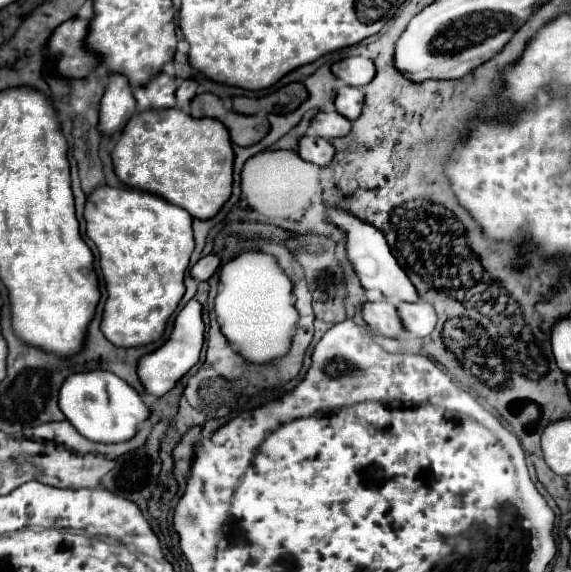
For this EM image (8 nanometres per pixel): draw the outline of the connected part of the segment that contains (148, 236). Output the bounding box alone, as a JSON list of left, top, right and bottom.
[85,188,195,348]

